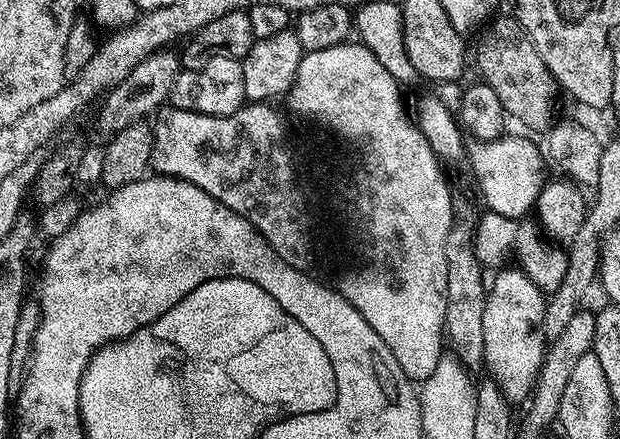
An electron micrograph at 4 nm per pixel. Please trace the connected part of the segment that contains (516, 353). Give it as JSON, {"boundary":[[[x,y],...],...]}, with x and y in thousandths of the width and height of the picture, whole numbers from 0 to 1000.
{"boundary":[[[811,610],[803,617],[798,645],[790,645],[779,722],[782,756],[782,802],[779,822],[782,843],[798,863],[805,895],[819,918],[852,913],[861,891],[863,863],[876,836],[879,772],[876,768],[876,702],[879,672],[876,663],[847,629],[842,615]]]}

